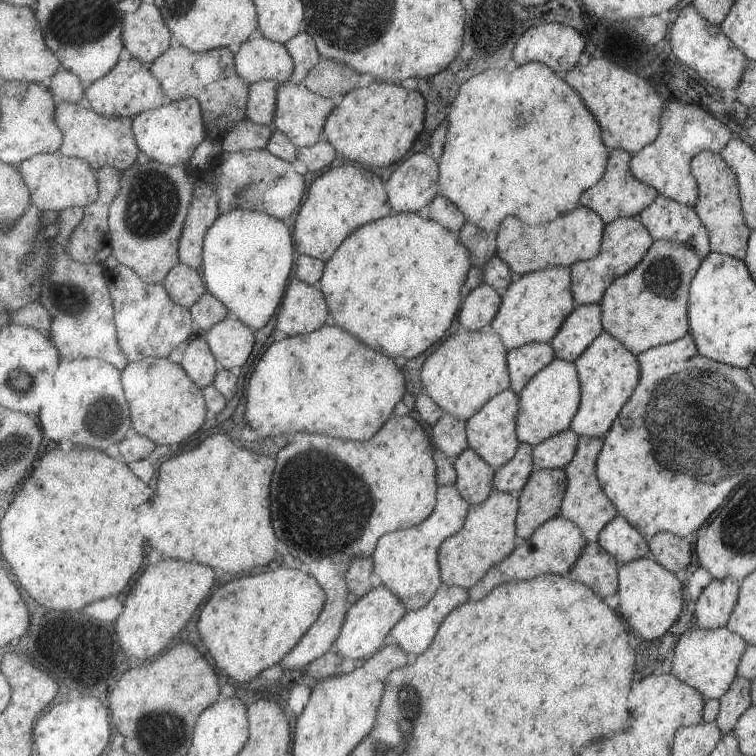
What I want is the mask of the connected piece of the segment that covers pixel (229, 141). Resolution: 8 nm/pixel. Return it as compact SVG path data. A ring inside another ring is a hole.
M246 118L223 138L224 151L236 153L267 150L274 132L275 128L273 126L260 125Z

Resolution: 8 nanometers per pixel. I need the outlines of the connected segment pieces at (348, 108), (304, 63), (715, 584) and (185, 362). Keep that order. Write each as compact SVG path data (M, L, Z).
M374 80L367 87L357 87L343 96L343 100L333 109L324 126L325 139L349 160L369 164L369 166L389 166L399 162L409 150L417 136L426 127L425 96L417 89L406 90L398 82L386 83Z
M299 33L285 44L296 61L296 71L290 82L301 84L305 77L322 59L313 37L309 33Z
M732 576L713 579L705 585L692 613L698 628L716 629L726 626L729 613L738 599L739 585L740 581Z
M204 335L190 341L180 364L201 388L214 384L221 368Z

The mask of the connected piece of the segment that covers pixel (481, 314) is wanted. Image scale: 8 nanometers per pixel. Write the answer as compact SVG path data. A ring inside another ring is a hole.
M483 283L463 300L458 320L469 331L491 328L502 304L501 293L493 285Z

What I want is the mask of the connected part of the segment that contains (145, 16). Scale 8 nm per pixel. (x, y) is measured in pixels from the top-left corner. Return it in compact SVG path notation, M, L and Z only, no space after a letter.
M141 2L134 13L124 16L126 55L151 65L172 47L174 34L161 9L153 2Z

